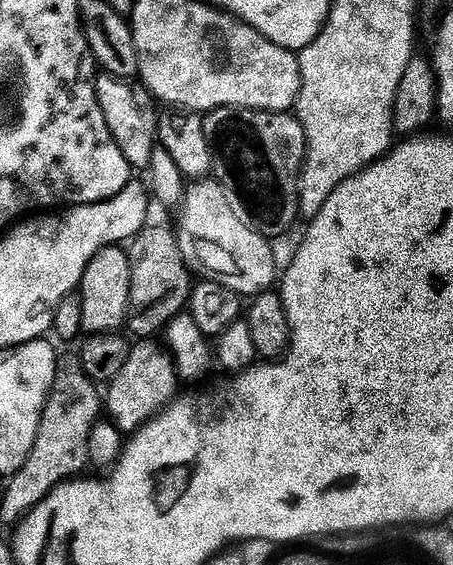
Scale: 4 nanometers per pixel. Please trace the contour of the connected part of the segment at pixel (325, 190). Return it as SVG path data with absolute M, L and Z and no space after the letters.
M309 44L307 48L301 49L301 51L297 53L302 85L300 86L300 94L298 95L296 115L298 121L304 126L304 134L306 135L306 165L302 168L300 212L301 215L306 218L317 216L318 211L324 206L324 202L328 202L330 195L332 195L336 188L343 184L345 180L352 178L358 172L362 172L369 164L374 164L376 161L381 160L382 157L390 151L396 140L396 133L394 130L394 103L398 97L400 82L402 81L399 76L390 76L390 62L388 62L388 60L384 62L384 58L380 58L382 64L380 64L380 62L372 62L372 58L370 58L370 60L364 60L364 62L346 62L344 66L342 66L342 64L336 64L336 66L334 66L332 60L328 60L328 58L326 58L326 60L320 58L320 54L318 54L316 50L318 50L316 46L311 46Z

